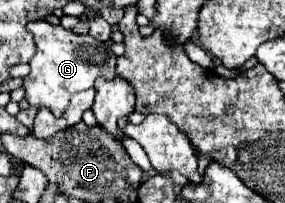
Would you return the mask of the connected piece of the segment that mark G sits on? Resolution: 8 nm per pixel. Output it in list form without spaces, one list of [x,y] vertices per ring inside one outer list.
[[[47,21],[29,23],[29,31],[35,37],[37,53],[29,61],[31,73],[25,77],[25,99],[37,107],[49,107],[53,115],[61,117],[69,105],[71,95],[91,89],[95,79],[115,79],[117,77],[117,55],[111,51],[109,43],[101,43],[91,35],[75,35],[61,25],[49,25]]]

